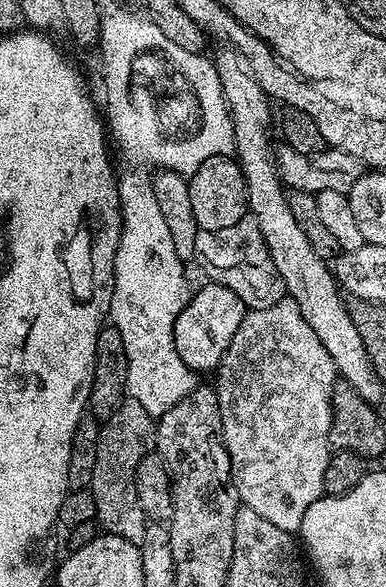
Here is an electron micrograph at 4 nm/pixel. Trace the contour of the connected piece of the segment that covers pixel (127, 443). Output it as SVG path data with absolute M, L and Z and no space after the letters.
M125 397L114 409L109 419L103 420L100 435L96 439L96 456L90 490L94 497L95 522L109 535L117 535L126 541L139 545L146 537L148 523L138 505L136 492L136 470L142 461L155 448L157 420L138 401Z

